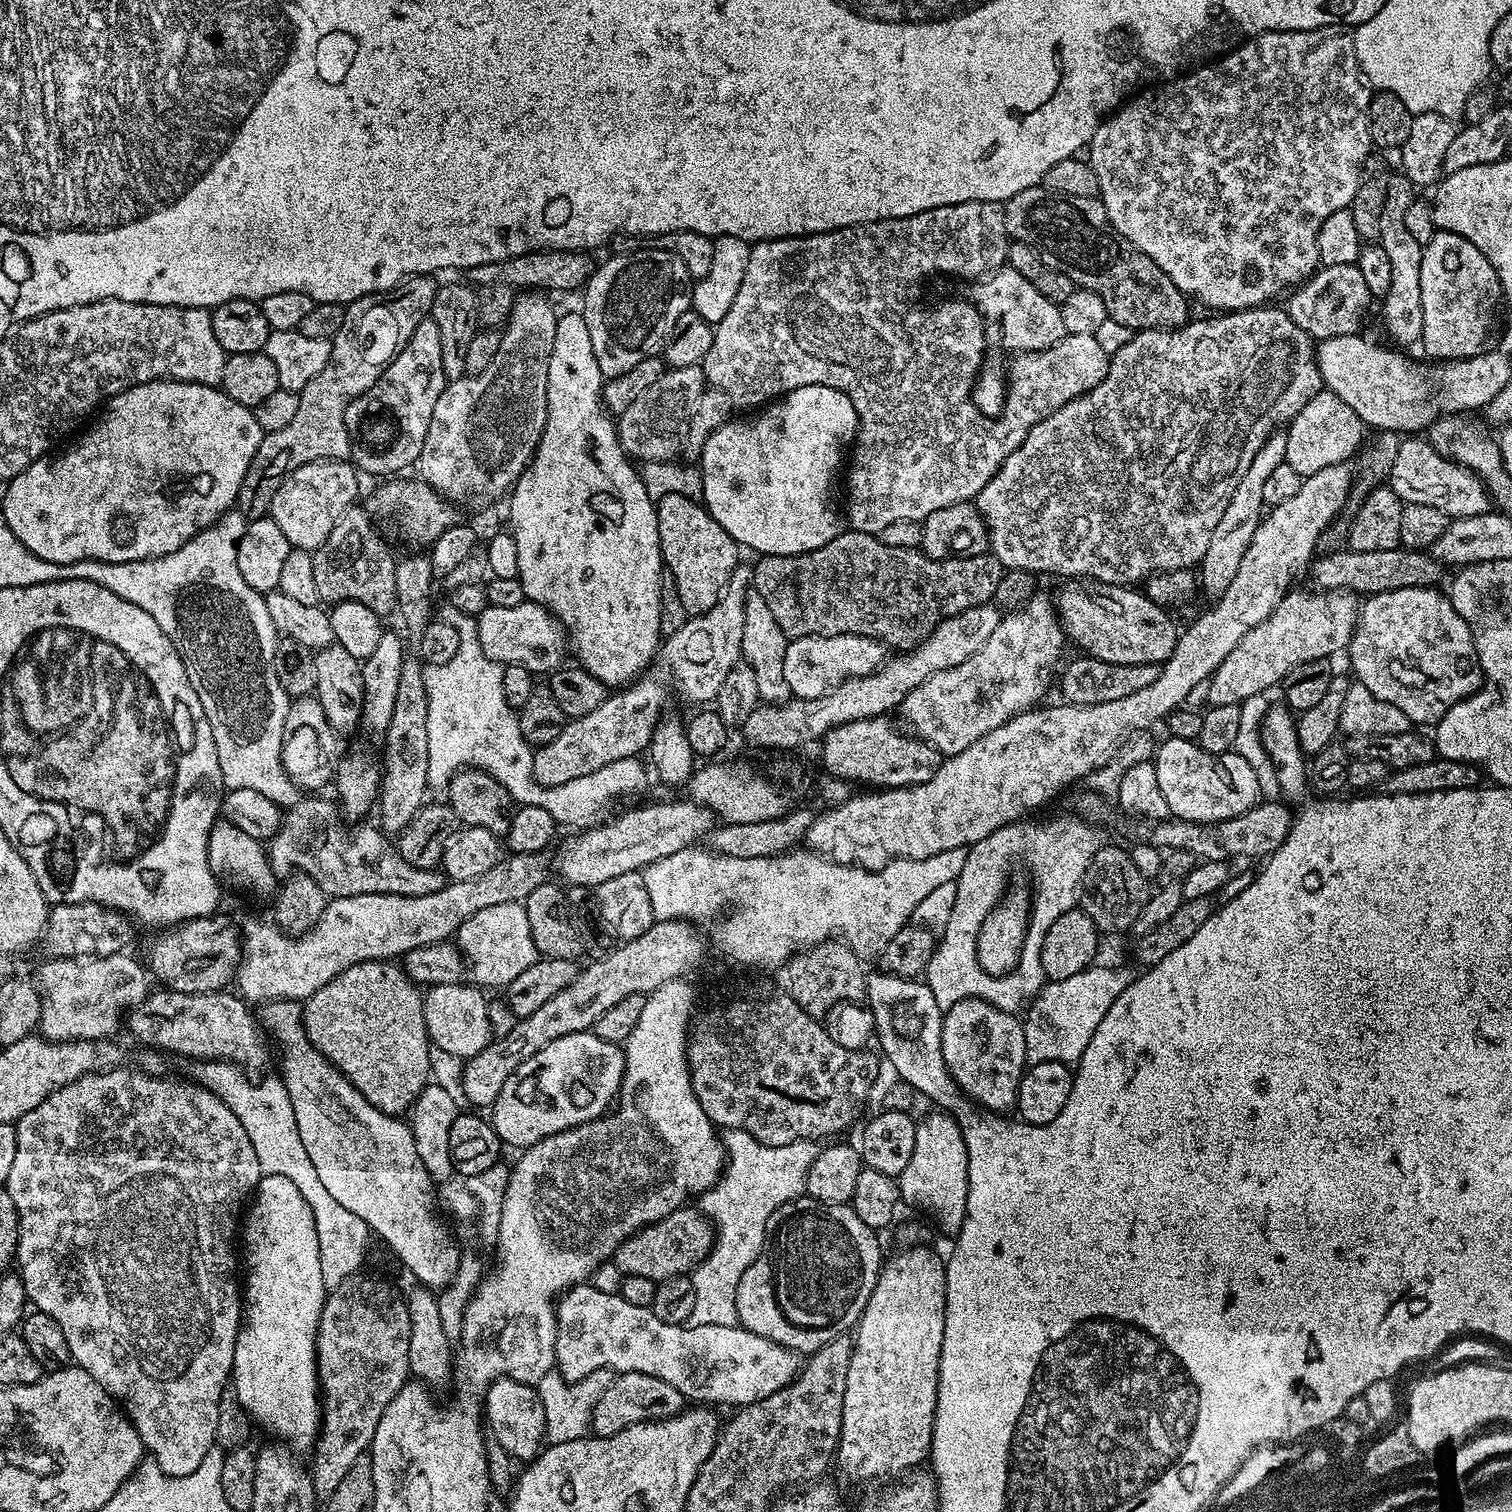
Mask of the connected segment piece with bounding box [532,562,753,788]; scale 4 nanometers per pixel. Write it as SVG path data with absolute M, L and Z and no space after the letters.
M747 563L737 564L734 574L730 574L730 582L724 588L718 603L706 614L685 619L685 624L661 643L660 651L656 654L656 659L648 665L646 671L631 684L613 691L598 706L598 710L593 710L591 714L586 714L577 720L569 719L568 725L554 738L554 742L537 747L532 753L532 772L536 776L536 781L542 786L562 786L566 782L574 782L574 778L582 778L594 774L603 768L611 768L618 762L618 758L639 757L640 751L647 749L652 743L652 735L656 725L660 723L665 715L664 707L668 704L668 695L672 688L684 700L696 704L692 706L704 706L707 702L715 701L718 689L722 687L722 682L726 679L726 674L735 664L741 663L742 657L742 625L746 610L744 603L748 597L750 589L753 587L752 568Z

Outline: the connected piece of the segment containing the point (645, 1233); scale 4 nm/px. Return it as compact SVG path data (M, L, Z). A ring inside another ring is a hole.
M692 1206L674 1210L666 1218L646 1226L641 1232L627 1236L618 1246L614 1263L626 1276L669 1280L675 1276L688 1276L696 1265L702 1263L712 1250L714 1225L703 1212Z

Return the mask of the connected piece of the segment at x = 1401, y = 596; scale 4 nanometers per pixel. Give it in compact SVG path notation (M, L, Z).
M1439 587L1403 588L1389 592L1374 592L1359 605L1356 629L1348 643L1346 657L1352 663L1351 675L1355 683L1366 686L1374 698L1398 706L1413 724L1435 726L1458 702L1472 696L1480 688L1482 673L1474 650L1470 626L1454 610L1451 599L1440 593Z

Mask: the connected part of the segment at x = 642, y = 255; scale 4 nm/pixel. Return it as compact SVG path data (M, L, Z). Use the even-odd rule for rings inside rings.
M645 248L643 252L626 252L612 254L604 265L597 267L583 289L584 308L582 315L586 327L590 329L590 346L594 346L594 358L598 358L598 370L605 378L621 376L638 362L646 362L646 358L660 356L674 334L674 326L678 318L692 306L692 290L694 281L686 270L686 262L672 252Z

